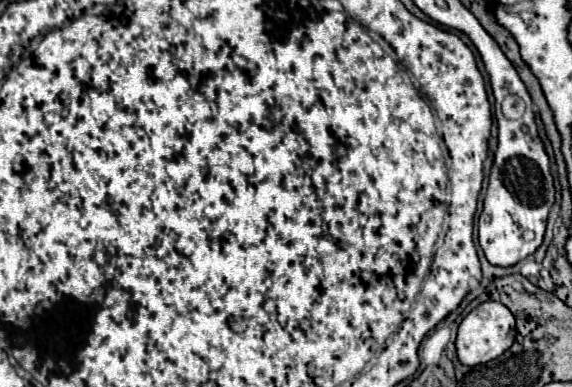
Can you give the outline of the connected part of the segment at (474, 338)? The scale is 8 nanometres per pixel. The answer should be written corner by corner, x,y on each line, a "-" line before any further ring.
494,300
482,302
478,308
474,308
460,324
458,328
458,336
456,336
456,352
458,352
458,360
464,366
478,366
478,364
486,364
498,356
502,356
516,338
516,320
512,316
512,312

